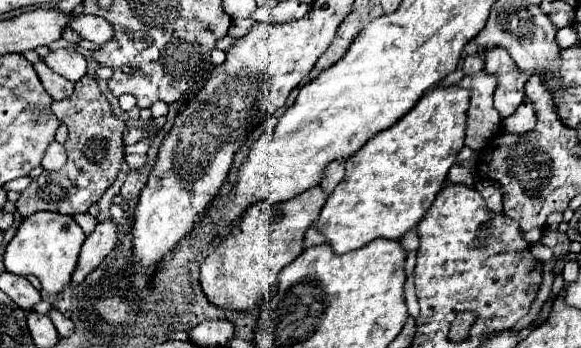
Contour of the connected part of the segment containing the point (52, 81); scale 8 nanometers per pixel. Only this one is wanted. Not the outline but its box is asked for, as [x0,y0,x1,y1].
[35,62,73,100]

